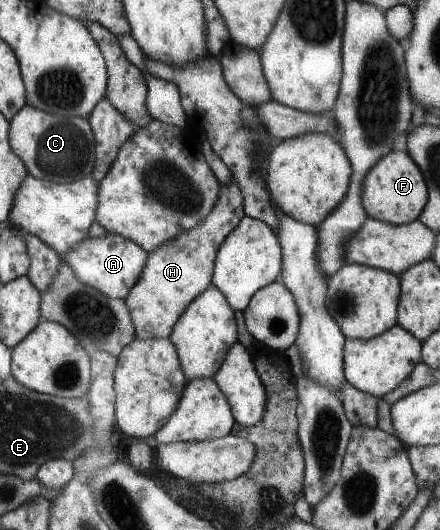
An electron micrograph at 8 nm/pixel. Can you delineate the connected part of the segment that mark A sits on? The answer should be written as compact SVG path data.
M106 234L106 237L86 237L70 251L60 253L60 259L68 263L74 269L76 277L87 285L94 287L109 298L126 299L128 291L134 287L144 265L148 259L148 252L136 245L134 241L124 238L121 235Z

